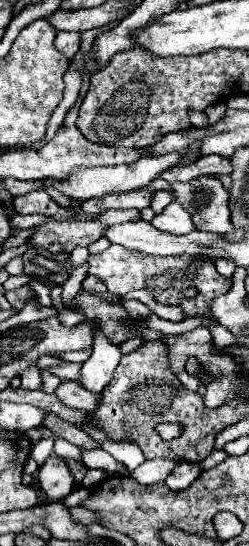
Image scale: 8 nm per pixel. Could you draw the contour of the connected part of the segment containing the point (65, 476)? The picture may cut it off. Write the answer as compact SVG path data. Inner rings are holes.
M57 455L47 457L37 475L39 475L39 487L53 501L67 497L75 487L75 479L67 467L67 461Z

